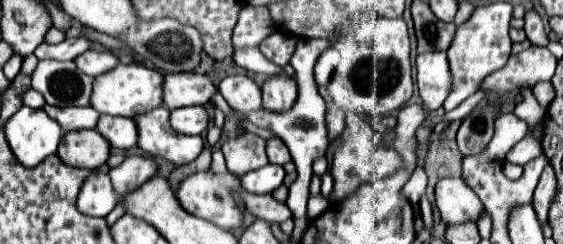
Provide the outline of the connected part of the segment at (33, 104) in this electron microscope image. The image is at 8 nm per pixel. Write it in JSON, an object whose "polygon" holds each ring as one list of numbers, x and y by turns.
{"polygon":[[30,88,30,90,26,90,26,92,22,94,22,102,24,102,26,106,30,106,30,108,42,108,42,94,36,92,34,88]]}

